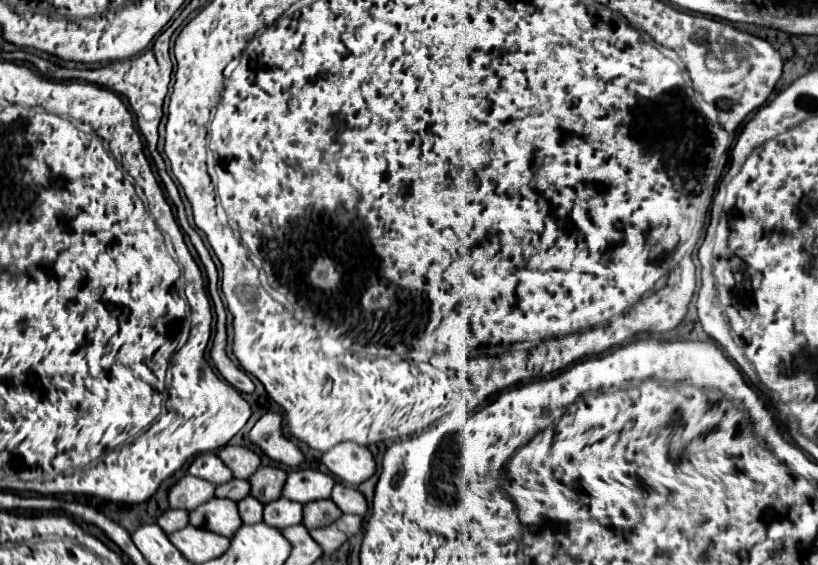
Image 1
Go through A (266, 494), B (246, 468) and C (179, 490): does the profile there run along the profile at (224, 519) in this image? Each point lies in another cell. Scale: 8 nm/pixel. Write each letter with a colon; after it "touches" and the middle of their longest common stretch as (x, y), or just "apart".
A: apart
B: apart
C: touches (202, 503)

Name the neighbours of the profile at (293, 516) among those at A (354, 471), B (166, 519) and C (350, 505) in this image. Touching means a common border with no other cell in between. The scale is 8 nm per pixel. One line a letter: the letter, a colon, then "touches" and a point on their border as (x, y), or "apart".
A: apart
B: apart
C: apart

